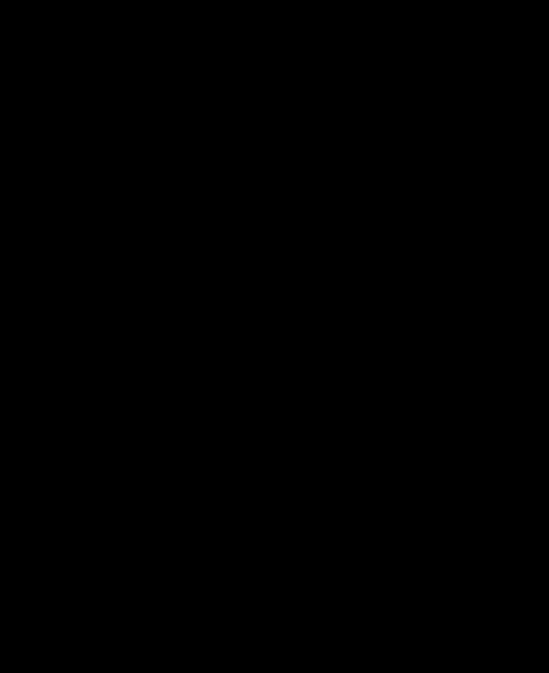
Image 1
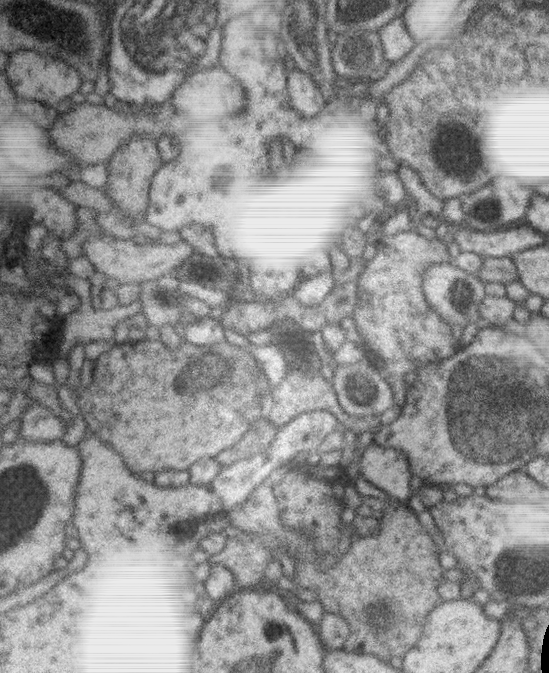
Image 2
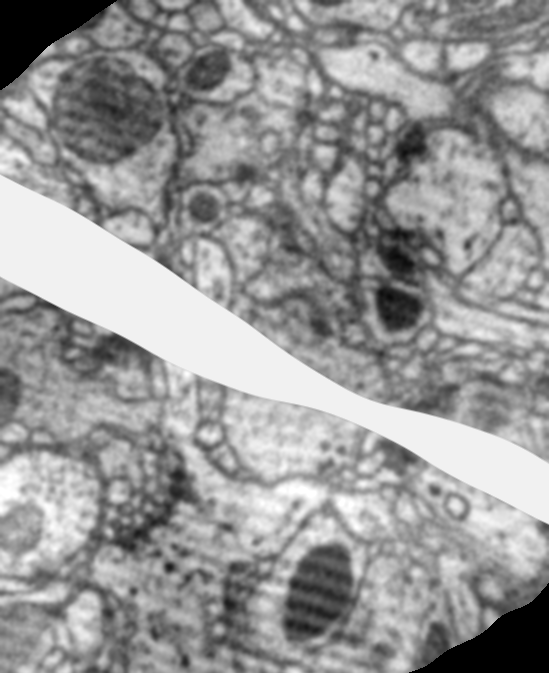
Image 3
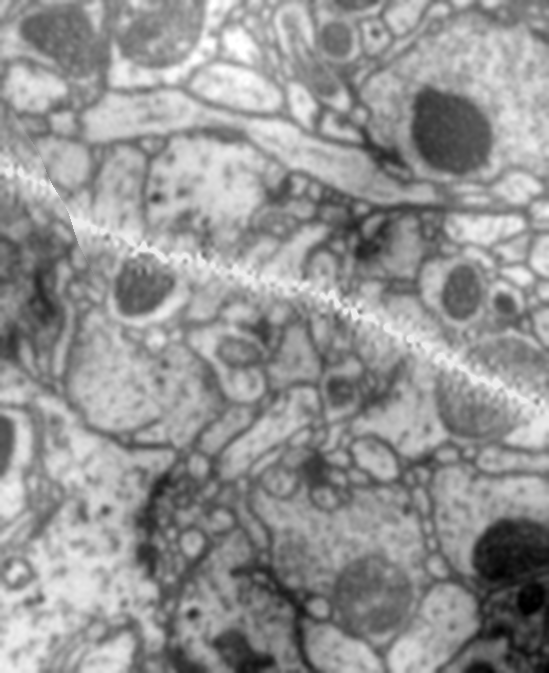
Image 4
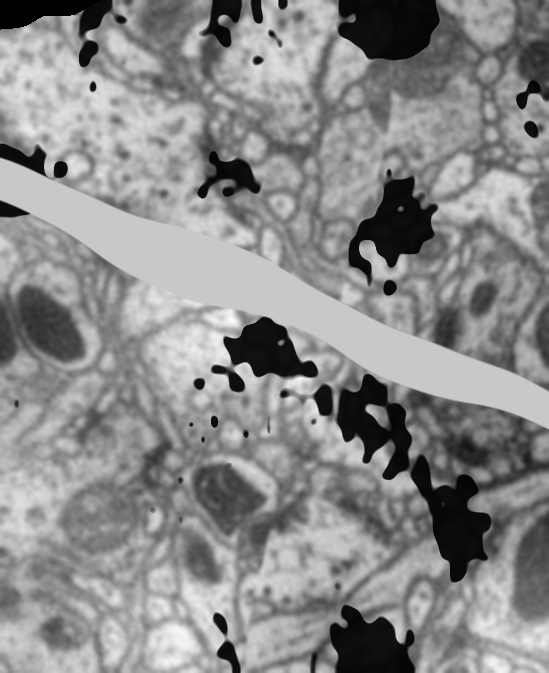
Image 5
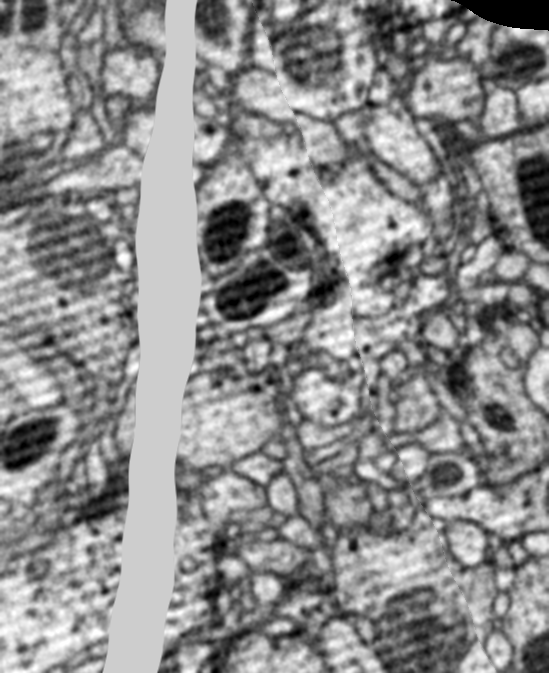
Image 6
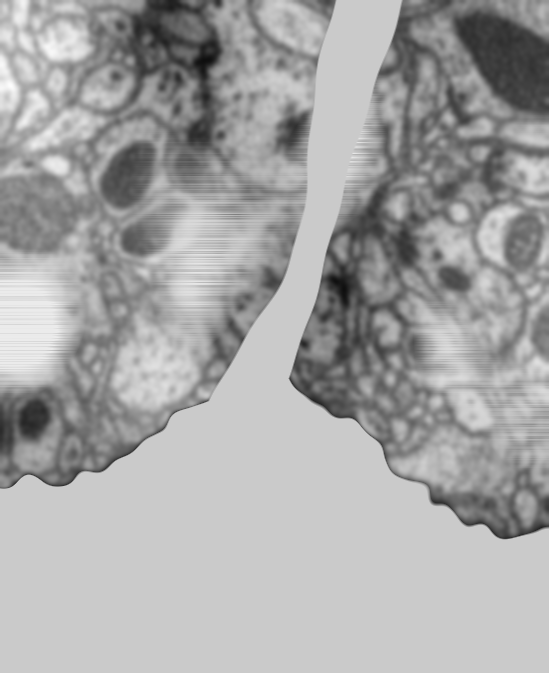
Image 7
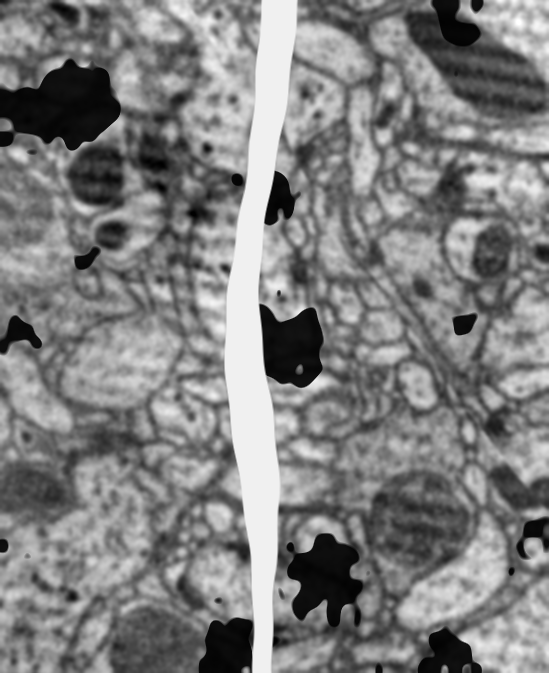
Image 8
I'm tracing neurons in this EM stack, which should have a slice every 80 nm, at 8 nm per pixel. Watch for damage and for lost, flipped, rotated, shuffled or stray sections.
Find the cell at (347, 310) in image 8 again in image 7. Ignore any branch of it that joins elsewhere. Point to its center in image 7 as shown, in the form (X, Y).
(385, 326)

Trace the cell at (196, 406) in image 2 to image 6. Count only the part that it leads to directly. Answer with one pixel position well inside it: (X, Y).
(222, 414)

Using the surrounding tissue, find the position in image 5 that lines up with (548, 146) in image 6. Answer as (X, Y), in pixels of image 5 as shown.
(533, 637)

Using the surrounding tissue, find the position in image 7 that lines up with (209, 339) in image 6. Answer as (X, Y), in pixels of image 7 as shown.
(131, 276)

